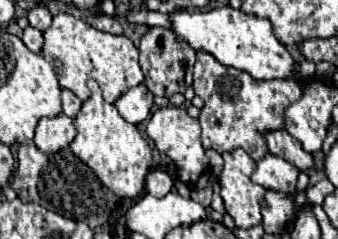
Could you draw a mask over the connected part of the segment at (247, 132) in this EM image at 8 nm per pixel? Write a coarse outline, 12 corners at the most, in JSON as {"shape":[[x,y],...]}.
{"shape":[[196,52],[202,146],[270,154],[302,96],[296,80],[254,80]]}

